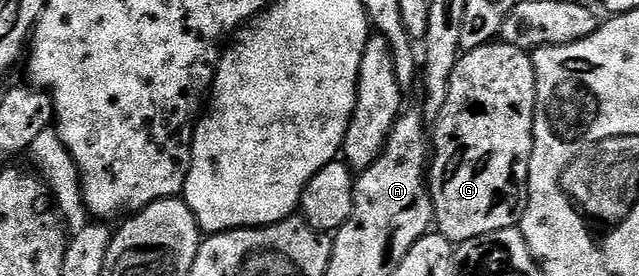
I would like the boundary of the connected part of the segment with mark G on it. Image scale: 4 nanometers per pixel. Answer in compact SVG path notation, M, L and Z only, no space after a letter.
M493 40L477 49L467 50L457 60L452 78L450 79L450 95L446 95L446 107L442 107L440 116L435 118L436 138L431 138L430 145L435 151L430 157L430 192L432 195L432 211L434 225L448 241L459 243L469 241L482 235L490 235L494 231L513 228L520 220L524 202L528 196L528 164L532 154L532 132L534 131L534 111L536 110L536 76L532 66L531 56L525 50L507 45L505 41Z

